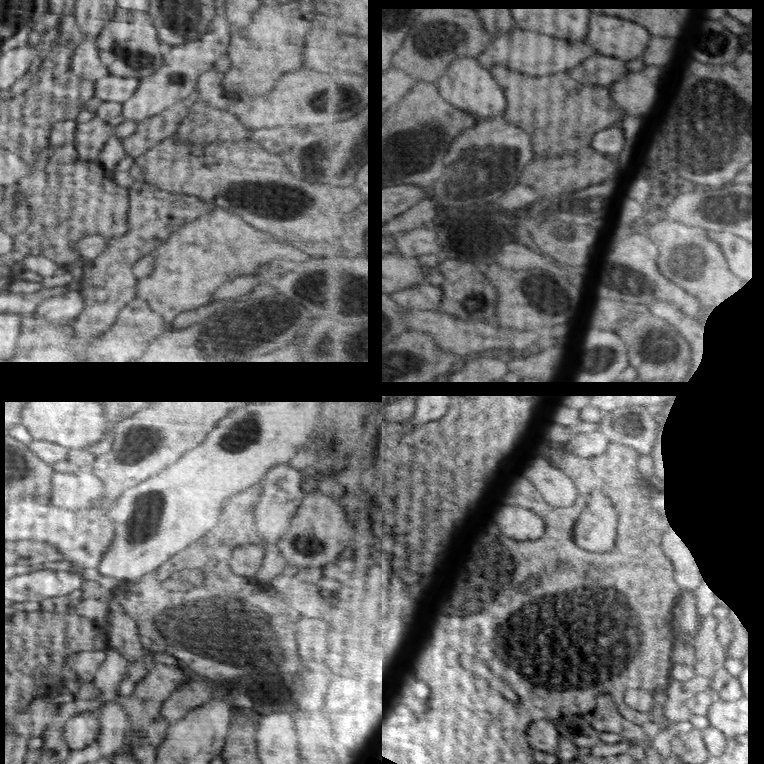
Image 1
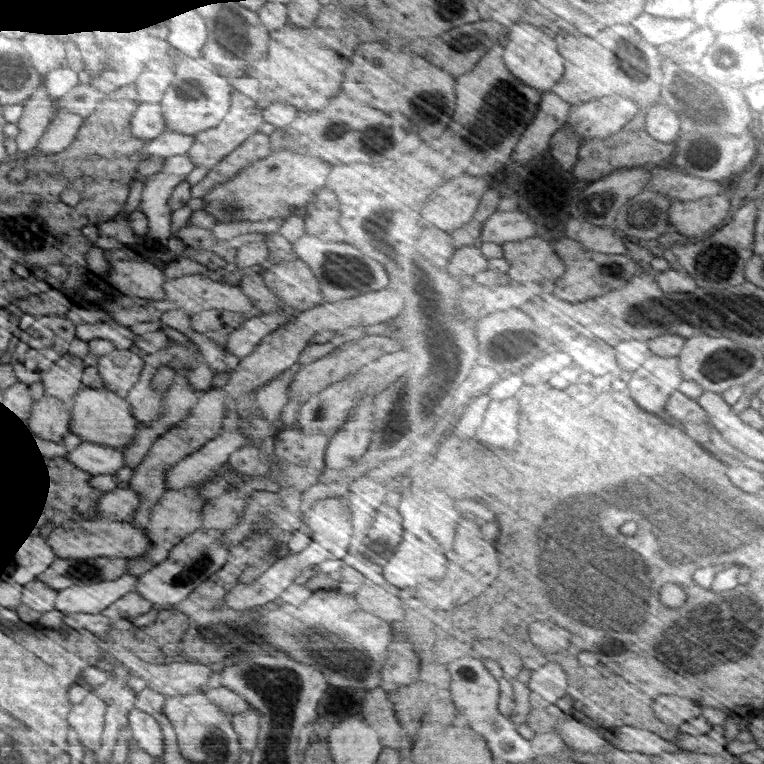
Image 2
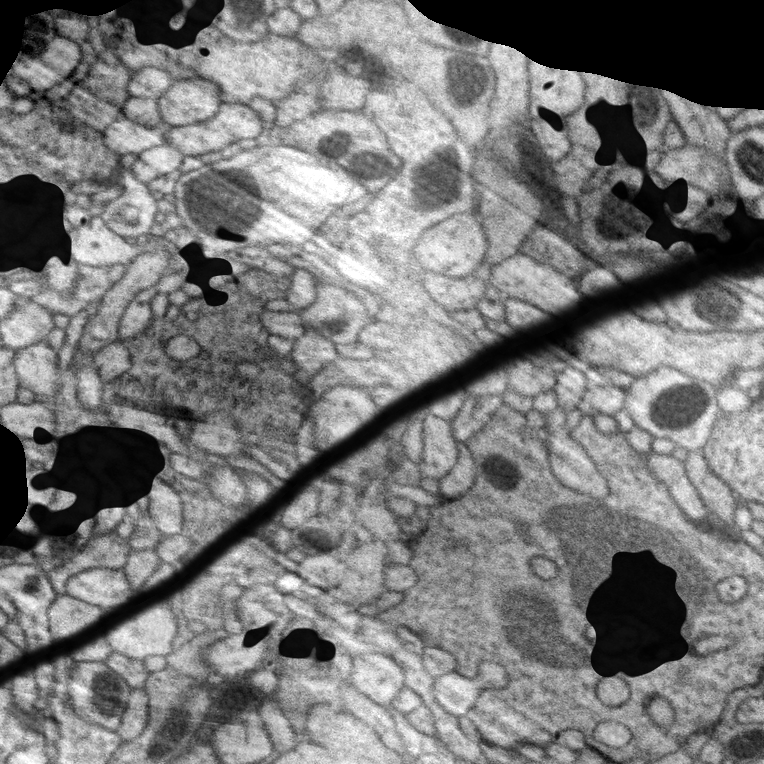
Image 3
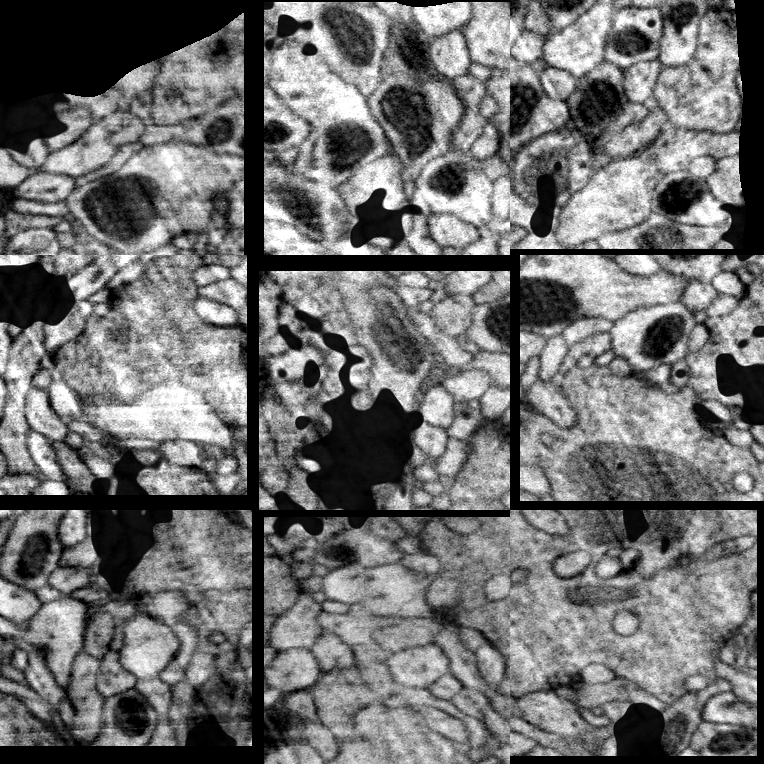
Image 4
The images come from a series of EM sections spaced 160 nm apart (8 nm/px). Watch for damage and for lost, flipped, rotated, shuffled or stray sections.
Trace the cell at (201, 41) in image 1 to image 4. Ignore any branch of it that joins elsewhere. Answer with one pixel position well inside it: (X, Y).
(90, 150)

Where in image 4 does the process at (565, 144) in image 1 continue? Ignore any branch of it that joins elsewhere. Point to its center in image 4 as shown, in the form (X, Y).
(509, 27)

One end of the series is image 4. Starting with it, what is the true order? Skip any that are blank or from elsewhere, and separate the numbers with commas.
4, 3, 2, 1

